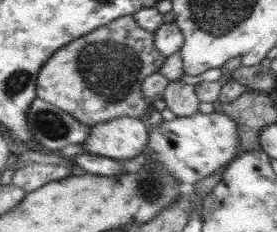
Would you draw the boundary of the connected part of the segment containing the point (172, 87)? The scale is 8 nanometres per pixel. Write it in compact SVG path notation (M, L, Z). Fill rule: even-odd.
M181 80L169 81L160 97L167 103L166 108L173 111L176 117L191 117L199 112L200 101L192 84Z

